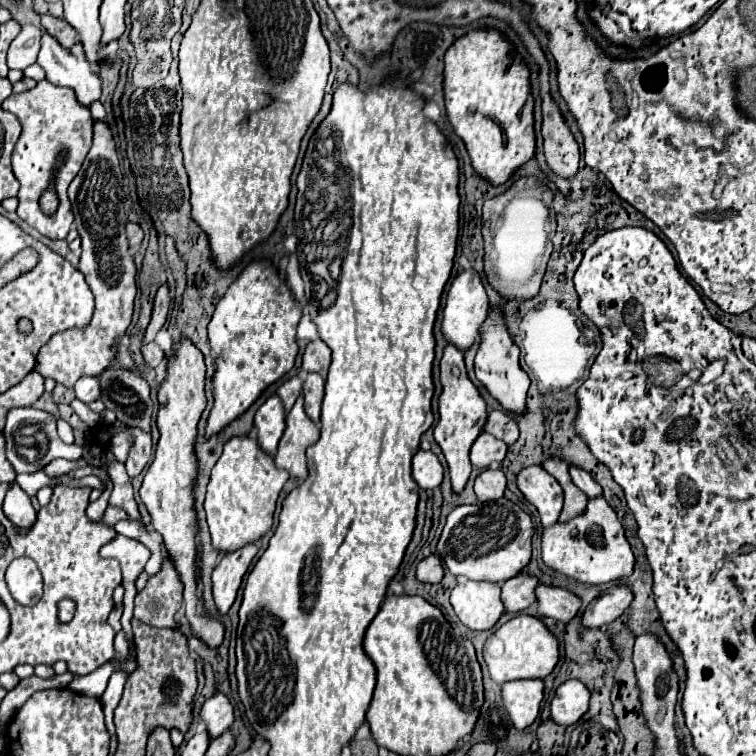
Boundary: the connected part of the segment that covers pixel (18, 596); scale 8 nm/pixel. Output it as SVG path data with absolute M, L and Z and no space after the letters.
M14 560L6 570L12 598L22 606L34 606L42 596L42 576L32 560Z

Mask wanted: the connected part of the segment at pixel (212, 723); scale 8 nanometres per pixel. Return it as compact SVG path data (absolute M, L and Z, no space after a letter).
M214 694L200 708L200 722L206 726L210 738L218 738L234 722L234 710L224 694Z

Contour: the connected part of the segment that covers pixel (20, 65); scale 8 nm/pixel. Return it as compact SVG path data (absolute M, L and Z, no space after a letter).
M22 26L20 34L12 40L8 48L8 68L24 70L26 66L36 62L40 50L40 28L36 26Z

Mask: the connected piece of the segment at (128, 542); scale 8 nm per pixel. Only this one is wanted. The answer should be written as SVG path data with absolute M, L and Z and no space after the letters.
M116 534L108 544L102 546L102 558L116 558L116 560L120 560L120 566L122 566L122 576L124 576L122 586L126 588L126 594L124 594L123 599L124 609L121 625L128 641L129 654L132 658L135 655L135 646L131 619L133 617L134 596L136 596L136 588L134 588L132 580L136 580L138 574L144 570L144 564L150 558L150 550L144 544L140 544L138 540Z

